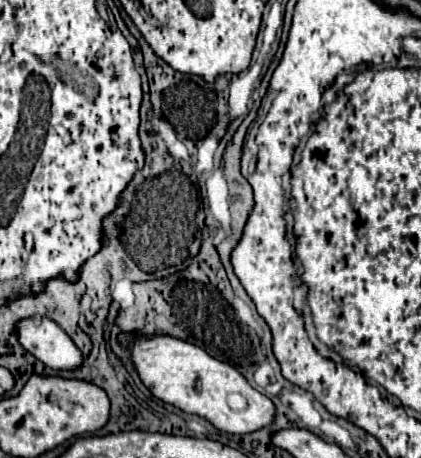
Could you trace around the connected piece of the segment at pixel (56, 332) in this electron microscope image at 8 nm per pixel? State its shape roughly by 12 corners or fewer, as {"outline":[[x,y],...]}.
{"outline":[[50,318],[18,320],[16,336],[54,370],[72,370],[82,354]]}

